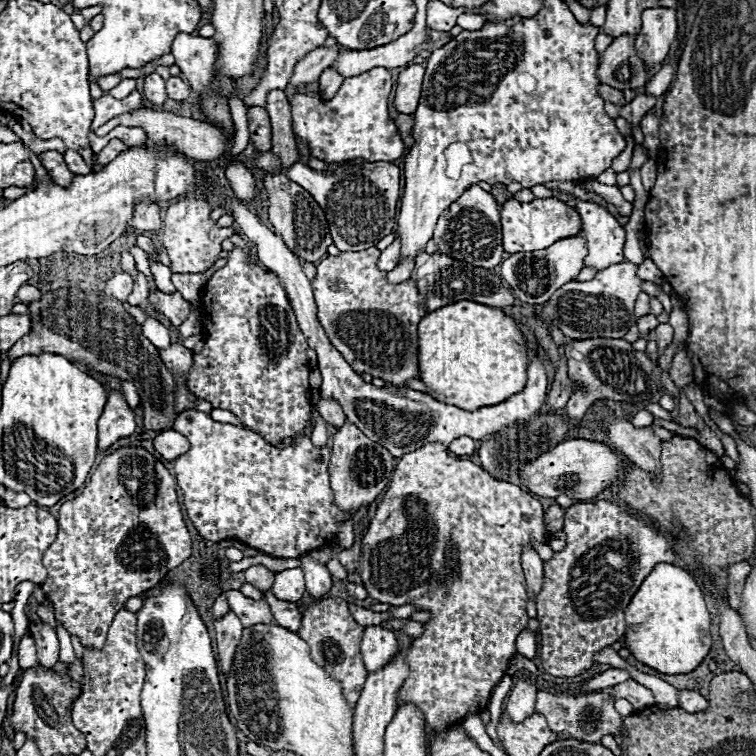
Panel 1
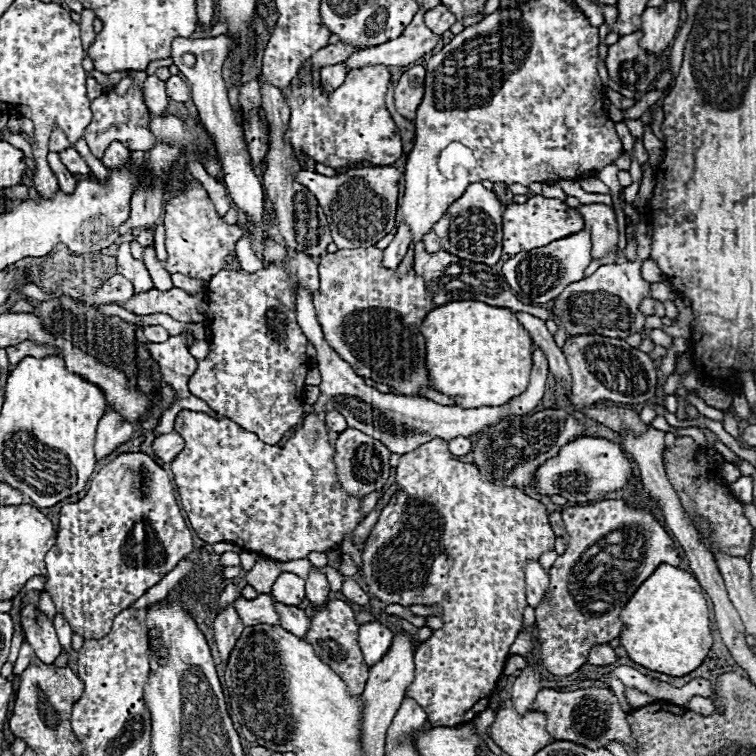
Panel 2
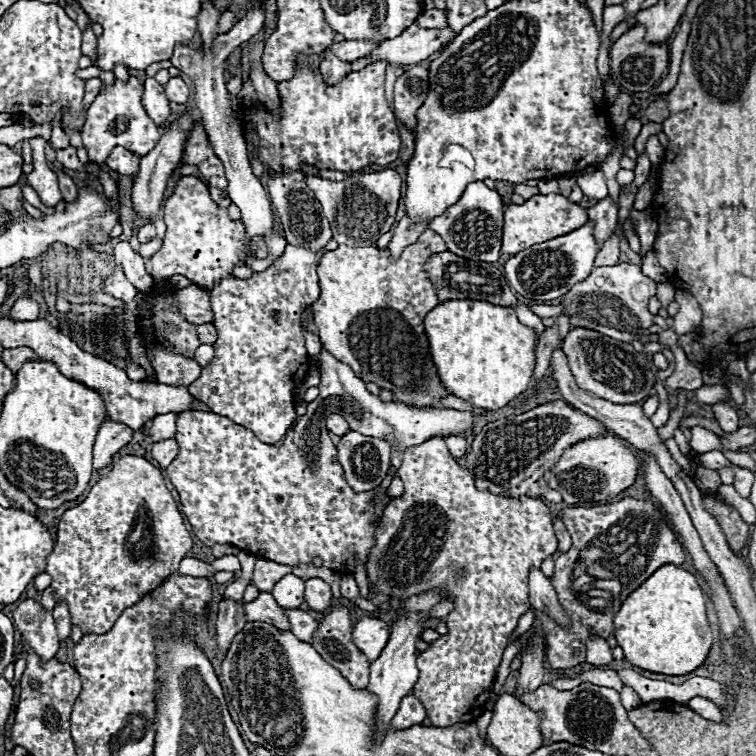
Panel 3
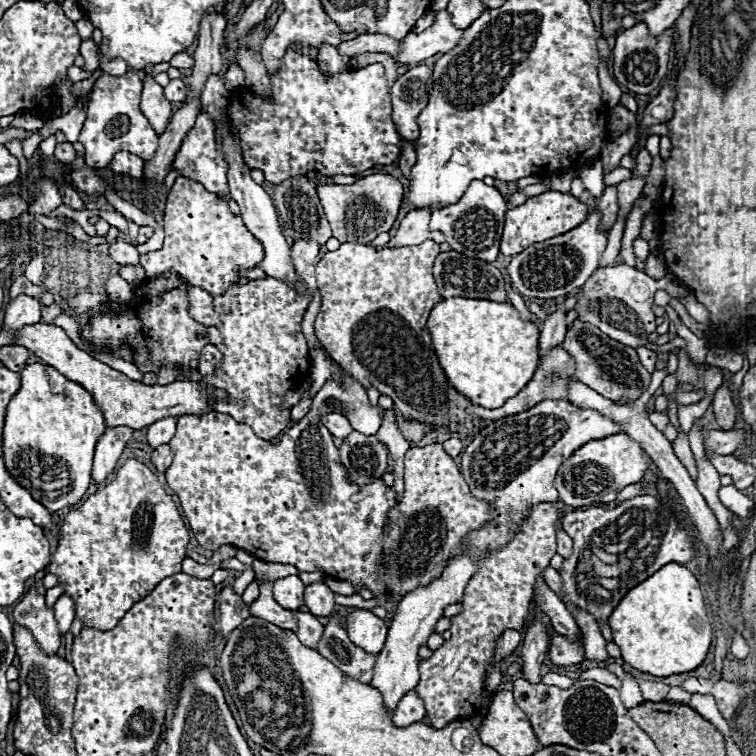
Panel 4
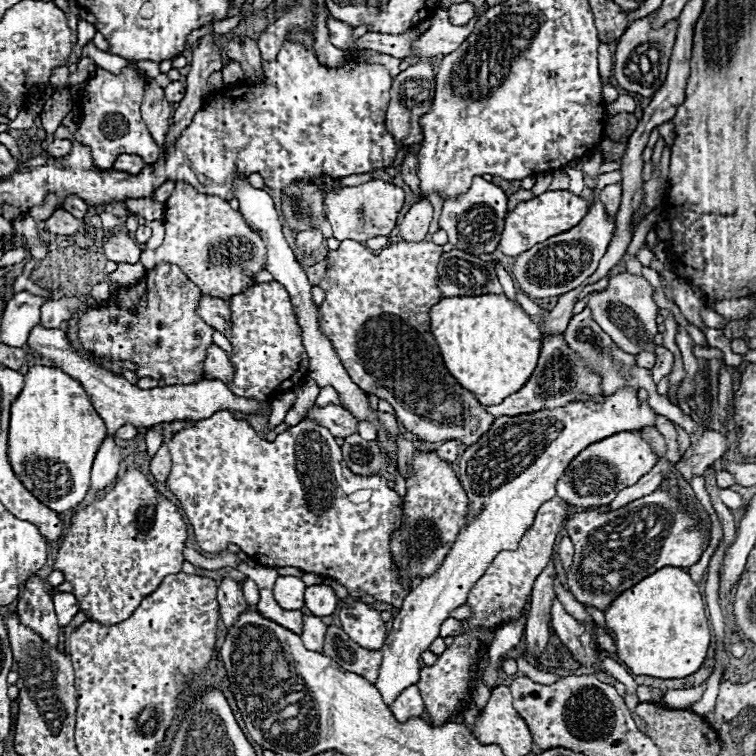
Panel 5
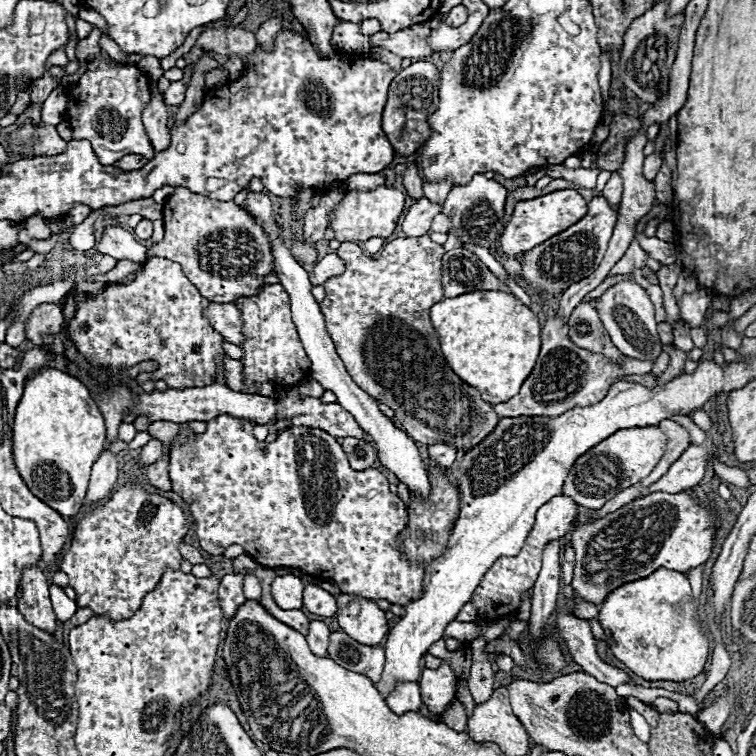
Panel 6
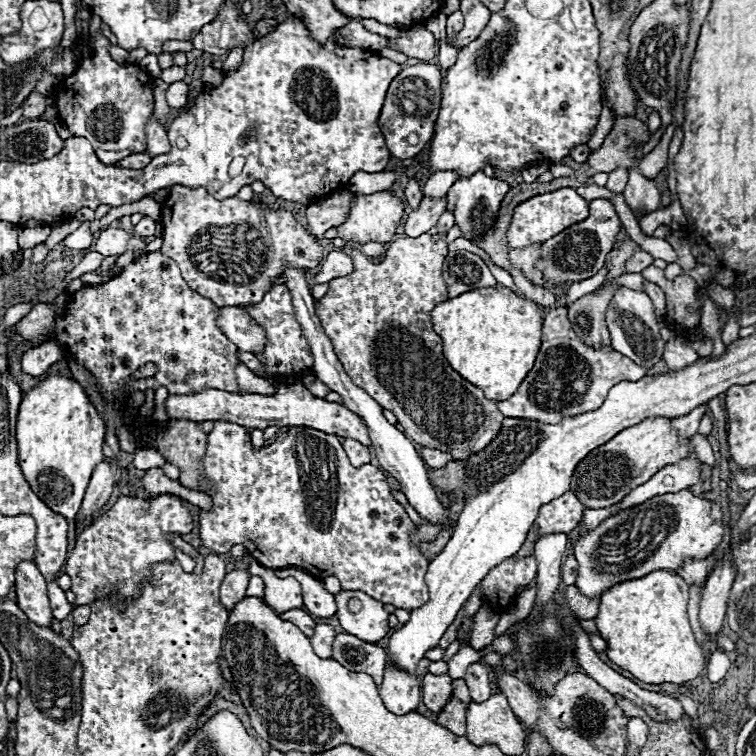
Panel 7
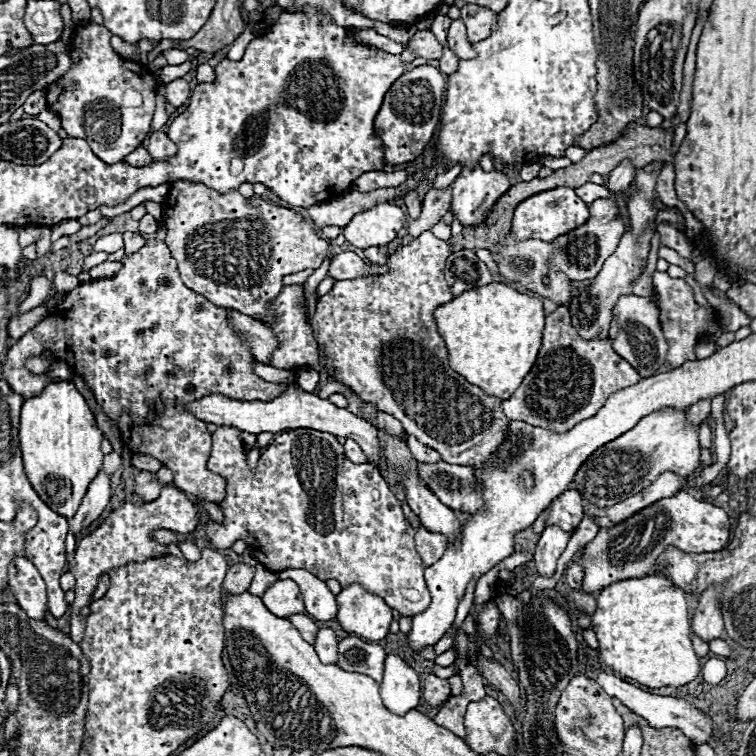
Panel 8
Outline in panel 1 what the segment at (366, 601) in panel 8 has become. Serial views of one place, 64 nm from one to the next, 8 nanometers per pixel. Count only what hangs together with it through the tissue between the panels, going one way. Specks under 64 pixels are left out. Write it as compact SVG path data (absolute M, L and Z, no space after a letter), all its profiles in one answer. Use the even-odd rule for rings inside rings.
M366 626L362 632L362 658L370 672L380 670L398 652L398 640L392 630Z

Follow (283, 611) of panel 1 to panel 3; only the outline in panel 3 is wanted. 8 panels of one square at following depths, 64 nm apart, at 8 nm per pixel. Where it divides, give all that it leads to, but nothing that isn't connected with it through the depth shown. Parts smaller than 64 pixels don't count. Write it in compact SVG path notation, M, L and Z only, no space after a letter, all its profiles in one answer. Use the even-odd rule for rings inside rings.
M286 610L286 614L290 618L290 630L296 634L296 638L302 642L312 642L318 622L304 610Z

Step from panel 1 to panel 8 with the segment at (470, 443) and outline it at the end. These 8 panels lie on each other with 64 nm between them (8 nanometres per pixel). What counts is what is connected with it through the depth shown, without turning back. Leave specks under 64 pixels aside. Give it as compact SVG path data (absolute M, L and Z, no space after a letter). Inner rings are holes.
M406 436L406 444L408 444L412 458L418 460L418 462L438 462L440 460L440 454L436 450L420 444L414 436Z

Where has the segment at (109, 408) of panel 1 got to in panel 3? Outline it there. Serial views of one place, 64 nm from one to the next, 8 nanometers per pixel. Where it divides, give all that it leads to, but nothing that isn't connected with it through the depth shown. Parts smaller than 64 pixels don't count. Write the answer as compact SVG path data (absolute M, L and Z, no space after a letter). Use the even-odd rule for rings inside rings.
M106 420L96 436L94 444L94 470L100 472L112 464L112 458L132 440L132 430L124 424Z

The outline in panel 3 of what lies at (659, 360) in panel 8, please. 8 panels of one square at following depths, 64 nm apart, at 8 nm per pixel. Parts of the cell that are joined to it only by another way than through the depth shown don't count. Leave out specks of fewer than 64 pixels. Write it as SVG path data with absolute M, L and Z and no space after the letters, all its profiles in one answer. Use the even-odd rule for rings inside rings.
M622 262L614 266L594 268L584 282L578 282L578 286L572 286L564 294L562 304L566 306L564 314L570 316L572 328L586 326L614 340L632 342L634 338L640 340L642 332L654 326L654 314L648 312L648 300L652 296L656 296L656 282L644 276L636 264Z

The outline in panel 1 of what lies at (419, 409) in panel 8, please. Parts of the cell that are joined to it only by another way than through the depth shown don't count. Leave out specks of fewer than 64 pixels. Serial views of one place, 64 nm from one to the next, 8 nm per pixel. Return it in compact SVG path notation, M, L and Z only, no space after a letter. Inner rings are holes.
M368 248L368 250L360 250L360 252L340 252L338 256L326 256L324 260L320 260L320 264L316 266L316 280L312 282L314 288L314 296L316 296L316 304L318 304L318 320L324 326L328 338L332 340L332 346L344 356L344 360L358 372L358 374L372 374L372 378L382 378L384 382L390 382L398 388L404 388L408 384L408 380L418 380L420 378L420 366L418 366L418 324L420 320L428 314L426 310L426 296L422 296L418 292L418 286L414 280L402 282L402 284L390 284L386 280L386 272L378 270L378 258L380 258L380 250L378 248Z

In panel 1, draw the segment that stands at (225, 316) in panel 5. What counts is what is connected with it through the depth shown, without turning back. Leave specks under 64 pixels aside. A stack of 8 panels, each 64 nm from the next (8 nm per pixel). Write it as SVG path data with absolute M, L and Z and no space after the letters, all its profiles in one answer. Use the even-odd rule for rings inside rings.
M154 290L148 294L148 304L152 310L160 310L164 316L168 316L172 320L172 324L182 324L192 308L192 302L184 300L180 292L174 294L166 294L160 290Z

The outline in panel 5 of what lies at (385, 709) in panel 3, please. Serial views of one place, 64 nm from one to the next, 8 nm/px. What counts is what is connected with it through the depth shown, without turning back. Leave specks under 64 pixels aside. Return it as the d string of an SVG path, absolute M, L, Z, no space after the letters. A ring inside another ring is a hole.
M618 388L614 394L604 398L604 402L572 402L570 406L558 410L540 410L538 414L518 414L518 418L496 418L494 426L474 444L468 446L466 452L458 458L458 478L468 498L468 514L466 526L458 532L448 556L444 562L406 596L400 612L394 618L392 630L386 636L382 646L382 668L376 680L376 688L380 690L386 704L394 702L394 698L406 688L418 682L420 674L420 654L430 648L430 644L440 636L440 626L446 618L450 618L452 610L466 604L468 592L474 582L486 572L498 552L512 552L518 548L520 538L532 526L536 510L556 496L556 484L566 472L568 464L592 442L608 438L610 434L618 434L624 430L640 430L644 426L654 426L656 412L650 408L648 400L638 402L638 390L634 388Z

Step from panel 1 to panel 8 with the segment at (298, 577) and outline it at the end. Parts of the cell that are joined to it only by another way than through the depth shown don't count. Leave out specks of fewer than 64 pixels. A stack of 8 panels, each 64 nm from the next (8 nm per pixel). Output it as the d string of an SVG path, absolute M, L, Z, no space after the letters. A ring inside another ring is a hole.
M278 580L274 582L266 594L262 596L264 606L280 616L280 618L288 618L292 614L304 614L304 600L302 594L298 590L298 586L290 580Z

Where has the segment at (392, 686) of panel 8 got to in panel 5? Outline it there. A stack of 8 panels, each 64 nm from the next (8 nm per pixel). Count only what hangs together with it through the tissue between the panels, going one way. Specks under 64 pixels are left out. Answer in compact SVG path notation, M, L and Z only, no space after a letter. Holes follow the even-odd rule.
M408 686L406 690L402 690L398 694L398 698L390 704L390 710L394 712L398 722L406 722L406 718L420 716L422 710L424 710L424 704L422 704L418 688L416 686Z

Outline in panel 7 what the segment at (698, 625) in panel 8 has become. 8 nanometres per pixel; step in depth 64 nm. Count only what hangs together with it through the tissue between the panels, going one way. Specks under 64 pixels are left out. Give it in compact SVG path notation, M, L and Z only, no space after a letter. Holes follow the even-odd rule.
M720 564L702 588L698 622L700 622L700 628L708 636L716 636L722 628L724 612L726 612L726 598L728 598L732 582L734 582L732 564Z

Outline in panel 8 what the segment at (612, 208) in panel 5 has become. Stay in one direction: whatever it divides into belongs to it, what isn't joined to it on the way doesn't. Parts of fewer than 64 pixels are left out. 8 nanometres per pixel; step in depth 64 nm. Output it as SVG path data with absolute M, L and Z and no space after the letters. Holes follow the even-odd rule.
M622 160L608 176L608 190L626 190L634 180L636 168L630 160Z

